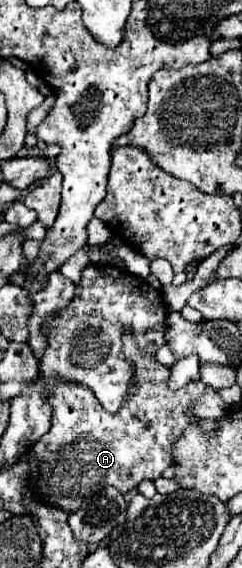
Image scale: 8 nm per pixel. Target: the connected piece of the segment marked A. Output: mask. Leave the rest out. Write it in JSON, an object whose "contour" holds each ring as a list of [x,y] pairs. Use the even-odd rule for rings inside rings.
{"contour":[[[131,332],[123,336],[123,350],[135,364],[135,390],[117,414],[103,412],[95,394],[79,384],[61,384],[49,392],[53,418],[51,430],[43,438],[55,438],[55,442],[39,440],[33,446],[33,454],[39,460],[35,466],[41,472],[37,480],[39,500],[49,506],[75,512],[87,496],[105,486],[115,486],[125,494],[145,478],[157,480],[163,470],[173,464],[173,444],[187,424],[215,428],[215,420],[197,420],[185,414],[191,404],[201,398],[205,390],[201,382],[181,390],[169,390],[169,370],[161,366],[157,358],[143,356]]]}

